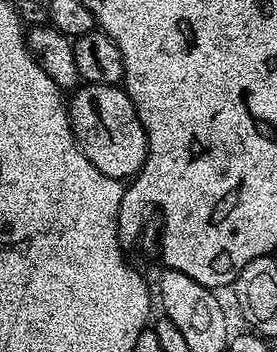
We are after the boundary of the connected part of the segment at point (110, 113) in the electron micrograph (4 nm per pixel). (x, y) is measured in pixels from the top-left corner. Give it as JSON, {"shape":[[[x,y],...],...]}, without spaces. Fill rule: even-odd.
{"shape":[[[87,83],[70,97],[71,134],[83,156],[110,179],[127,181],[138,175],[147,159],[147,134],[126,90],[115,85],[100,87],[98,83]]]}

